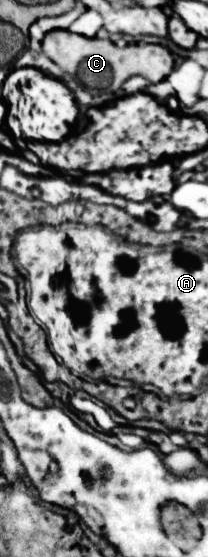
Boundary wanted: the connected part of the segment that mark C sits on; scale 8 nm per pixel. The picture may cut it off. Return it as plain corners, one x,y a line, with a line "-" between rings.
68,30
48,32
42,40
42,50
52,62
56,62
70,76
74,76
74,80
78,80
82,86
104,90
104,92
116,92
128,78
136,75
144,76
150,82
160,82
172,72
174,66
174,58
170,50
162,44
136,42
121,47
110,40
84,38

